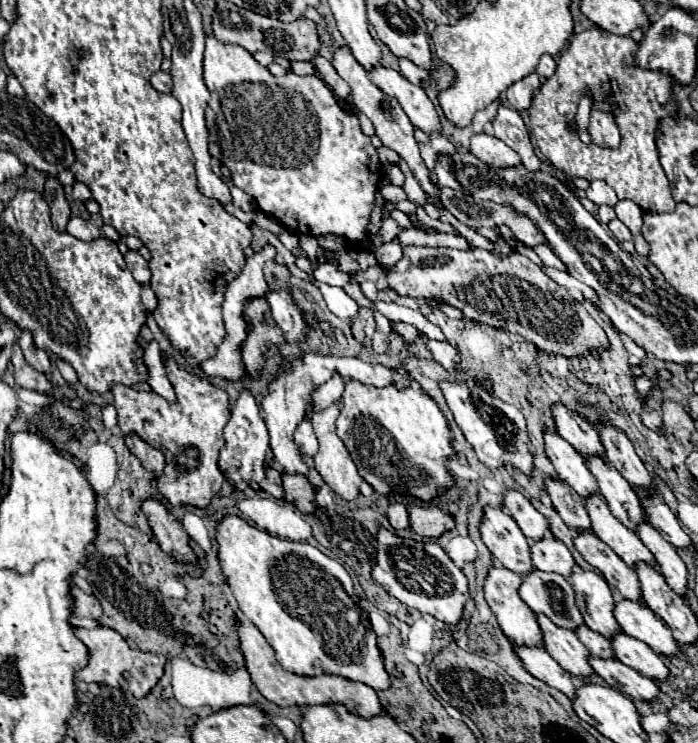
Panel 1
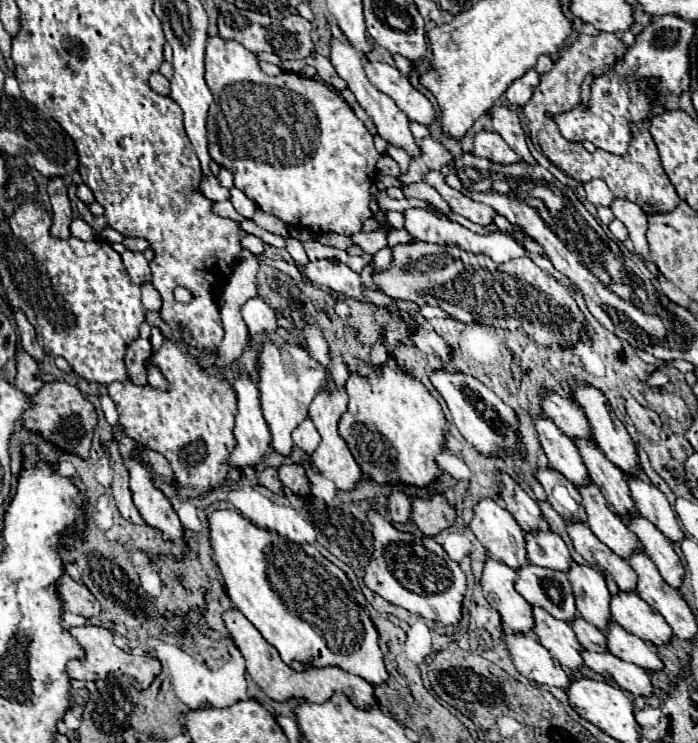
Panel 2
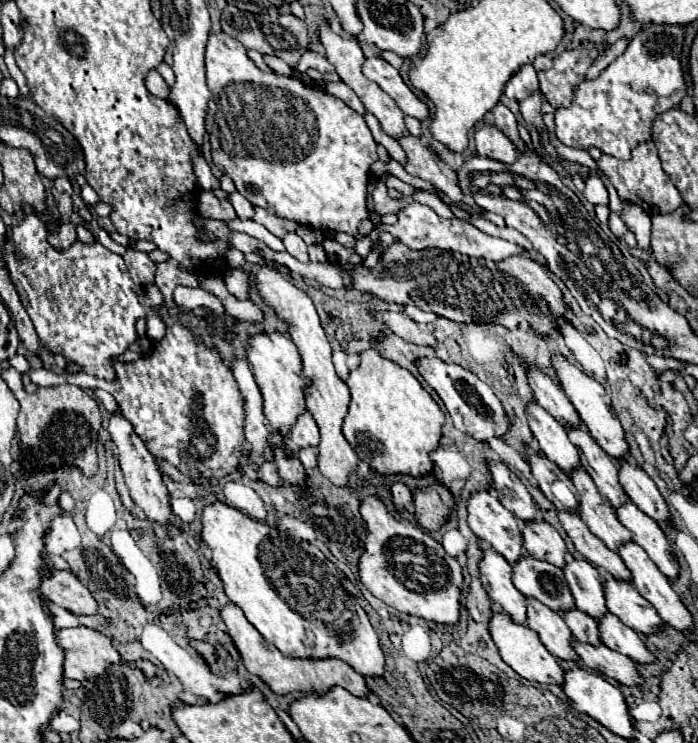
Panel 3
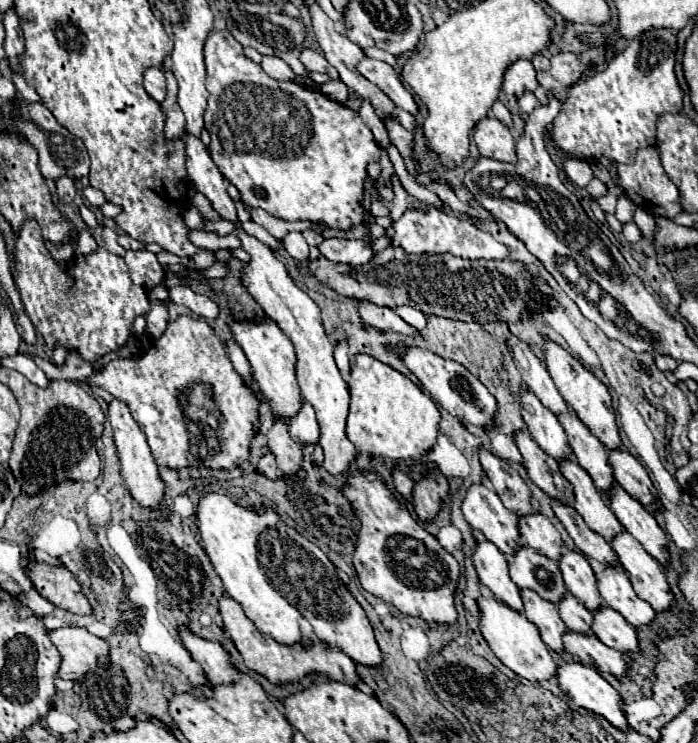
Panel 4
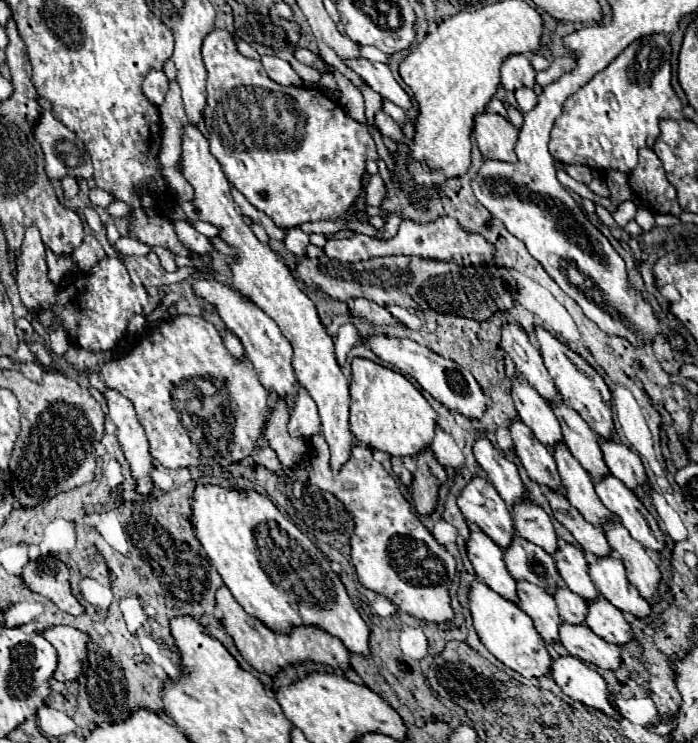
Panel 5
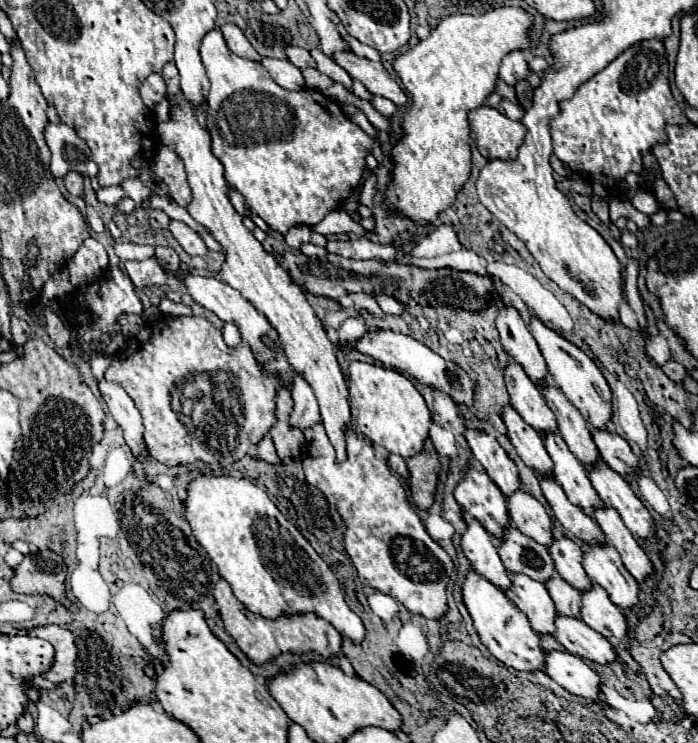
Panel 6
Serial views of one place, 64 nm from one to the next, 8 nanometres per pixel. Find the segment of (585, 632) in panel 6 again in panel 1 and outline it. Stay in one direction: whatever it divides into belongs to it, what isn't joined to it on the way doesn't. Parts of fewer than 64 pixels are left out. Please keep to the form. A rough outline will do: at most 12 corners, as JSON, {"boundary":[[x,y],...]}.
{"boundary":[[588,656],[592,670],[634,700],[654,700],[658,686],[616,658]]}

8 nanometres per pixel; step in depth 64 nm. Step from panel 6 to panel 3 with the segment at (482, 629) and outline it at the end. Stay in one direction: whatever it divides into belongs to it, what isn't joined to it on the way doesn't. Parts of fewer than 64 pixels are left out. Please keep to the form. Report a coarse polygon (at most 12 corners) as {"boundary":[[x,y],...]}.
{"boundary":[[492,610],[488,632],[522,678],[562,684],[538,634]]}

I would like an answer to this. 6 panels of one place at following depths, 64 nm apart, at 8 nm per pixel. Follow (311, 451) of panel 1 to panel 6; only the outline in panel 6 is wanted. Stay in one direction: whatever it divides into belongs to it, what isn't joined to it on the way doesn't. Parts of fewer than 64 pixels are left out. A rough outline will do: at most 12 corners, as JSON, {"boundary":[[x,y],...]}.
{"boundary":[[294,372],[294,410],[298,428],[320,422],[316,396],[300,372]]}

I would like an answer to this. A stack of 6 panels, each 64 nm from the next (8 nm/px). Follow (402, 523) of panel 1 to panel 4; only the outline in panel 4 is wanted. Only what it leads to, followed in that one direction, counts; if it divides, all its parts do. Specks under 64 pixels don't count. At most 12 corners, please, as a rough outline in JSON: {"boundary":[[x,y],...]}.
{"boundary":[[394,468],[394,488],[410,500],[414,482],[408,472]]}

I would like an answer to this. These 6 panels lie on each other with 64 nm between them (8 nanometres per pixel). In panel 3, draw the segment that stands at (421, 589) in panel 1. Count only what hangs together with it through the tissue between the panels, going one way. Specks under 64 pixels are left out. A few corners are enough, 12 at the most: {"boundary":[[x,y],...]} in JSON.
{"boundary":[[360,498],[358,572],[398,612],[456,624],[462,568],[426,530]]}

